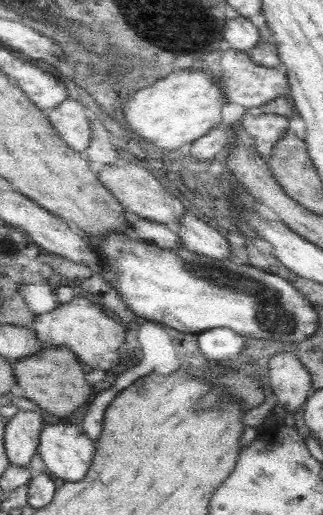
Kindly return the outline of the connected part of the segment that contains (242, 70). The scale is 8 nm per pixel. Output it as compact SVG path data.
M218 50L218 52L206 52L206 56L202 56L198 66L192 66L192 70L200 70L206 72L208 76L214 78L214 82L220 84L222 88L222 96L224 96L224 104L236 104L246 108L246 114L238 120L240 130L246 132L248 138L252 138L256 154L260 154L262 158L268 158L274 144L278 140L282 140L282 136L288 130L288 122L290 116L276 116L276 114L260 114L260 116L250 116L248 110L250 108L260 108L276 98L288 98L288 82L286 82L286 74L282 68L264 68L258 66L254 60L250 60L250 56L246 52L236 52L236 50Z

